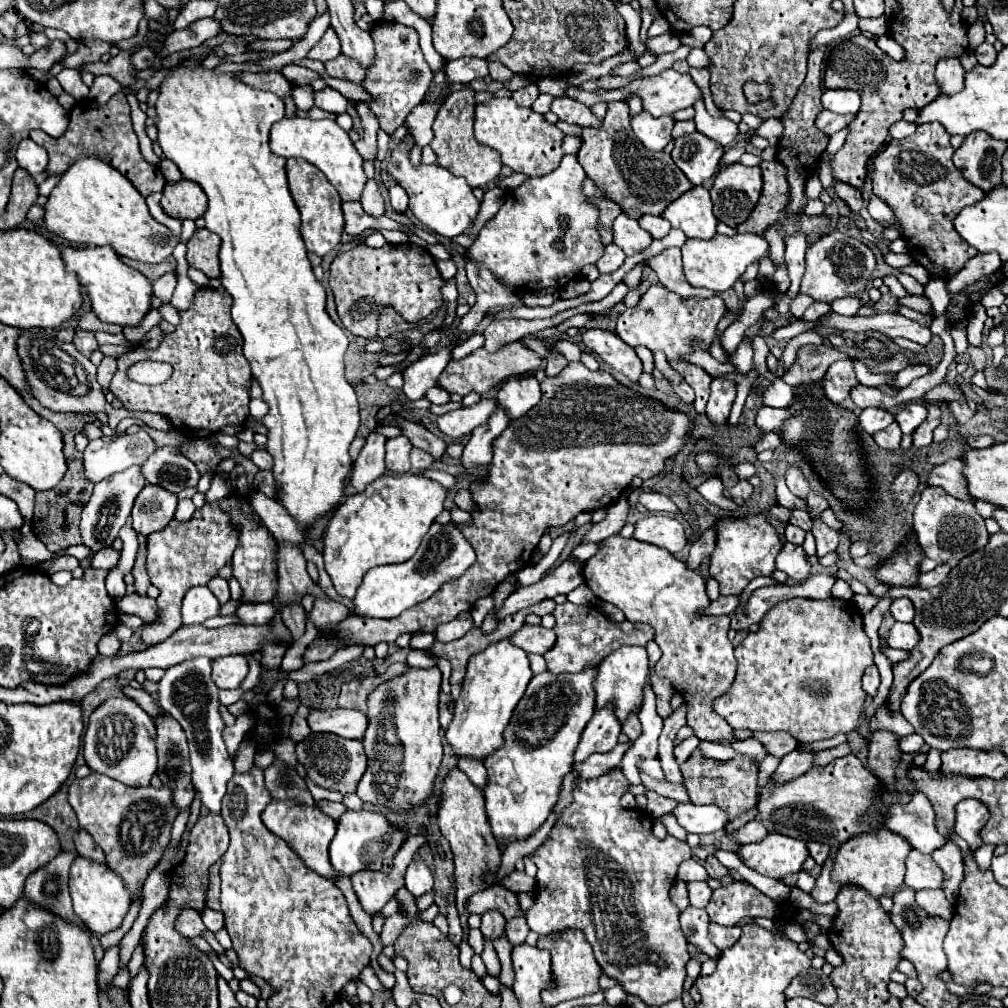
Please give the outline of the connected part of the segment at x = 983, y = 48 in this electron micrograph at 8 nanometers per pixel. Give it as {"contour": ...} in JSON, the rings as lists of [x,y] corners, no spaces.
{"contour":[[[983,41],[979,47],[975,47],[973,53],[975,53],[975,57],[977,57],[977,61],[979,61],[981,65],[993,65],[993,61],[995,61],[995,57],[997,57],[995,47],[989,45],[987,41]]]}

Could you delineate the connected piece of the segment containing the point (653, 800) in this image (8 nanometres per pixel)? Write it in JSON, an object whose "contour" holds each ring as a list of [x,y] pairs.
{"contour":[[[647,791],[647,801],[649,801],[647,803],[647,813],[651,817],[661,817],[665,813],[673,813],[673,809],[679,805],[677,801],[667,799],[667,797],[661,797],[661,795],[653,793],[653,791]]]}

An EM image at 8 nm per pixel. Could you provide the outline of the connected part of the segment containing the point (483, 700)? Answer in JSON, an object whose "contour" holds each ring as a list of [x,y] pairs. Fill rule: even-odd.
{"contour":[[[509,639],[491,643],[485,651],[475,653],[467,663],[467,675],[461,685],[461,697],[455,703],[453,723],[445,731],[445,739],[451,743],[453,751],[459,755],[477,757],[479,761],[483,761],[485,755],[489,755],[489,751],[497,751],[497,747],[501,747],[501,743],[503,743],[503,731],[509,725],[511,713],[513,713],[515,705],[519,703],[519,699],[523,697],[531,677],[533,677],[533,671],[529,667],[529,655],[523,649],[515,647]]]}

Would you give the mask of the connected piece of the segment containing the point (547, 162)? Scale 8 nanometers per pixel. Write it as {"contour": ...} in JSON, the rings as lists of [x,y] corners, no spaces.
{"contour":[[[491,99],[487,103],[479,103],[475,107],[475,137],[479,143],[499,151],[503,165],[527,177],[547,175],[565,155],[561,149],[565,135],[555,125],[547,123],[543,115],[517,105],[513,99]]]}

